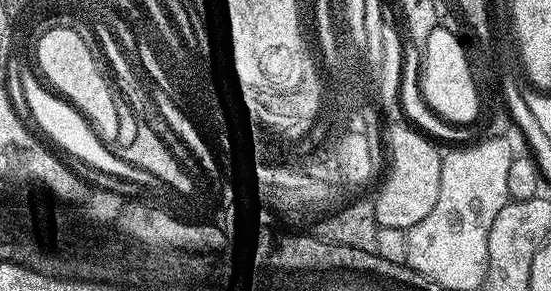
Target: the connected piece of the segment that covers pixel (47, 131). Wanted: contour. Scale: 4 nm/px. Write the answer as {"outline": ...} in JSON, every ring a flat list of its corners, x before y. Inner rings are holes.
{"outline":[[22,63,20,66,20,79,22,85,24,85,24,98,28,98,28,110,32,114,37,131,41,133,55,149,63,148,64,151,62,152,65,153,66,156,80,158,80,162,88,162,88,166,96,166,96,170,104,170,107,174,116,174,120,178,128,178,128,182,136,182,140,186,146,186,146,184,153,185,155,183,152,174,145,172,144,169,140,169,135,165,130,165,124,158,118,157,117,154,114,153,113,147,105,144,105,142,95,134,94,127,92,127,68,101,62,99,57,92,51,90,43,83,39,73,31,63]]}

